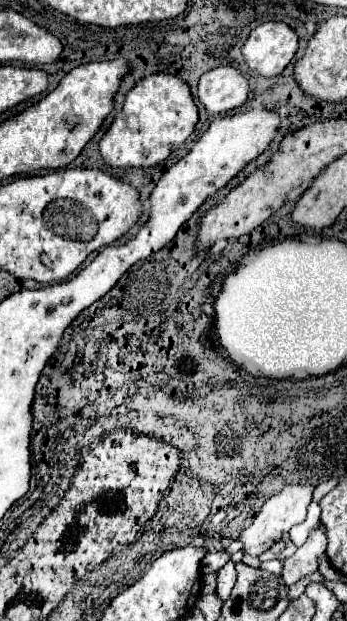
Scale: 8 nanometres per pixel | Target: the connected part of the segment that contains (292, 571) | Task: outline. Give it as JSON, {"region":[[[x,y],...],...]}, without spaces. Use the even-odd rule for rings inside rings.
{"region":[[[320,525],[314,533],[310,533],[308,541],[302,547],[298,547],[292,557],[284,559],[284,567],[280,573],[284,585],[292,587],[302,577],[314,573],[318,569],[318,557],[324,553],[324,549],[326,549],[326,535]]]}

